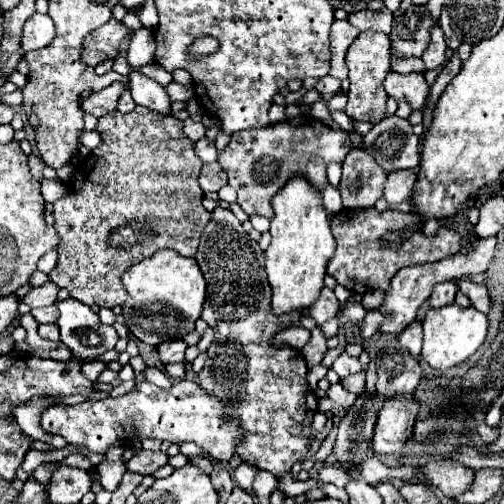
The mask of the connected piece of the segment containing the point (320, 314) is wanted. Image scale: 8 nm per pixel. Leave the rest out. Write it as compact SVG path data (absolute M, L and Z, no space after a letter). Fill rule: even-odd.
M321 288L319 298L317 298L317 300L311 304L311 308L309 308L309 316L311 316L313 320L317 320L319 324L323 324L323 322L335 318L337 310L339 310L339 300L335 298L333 290Z

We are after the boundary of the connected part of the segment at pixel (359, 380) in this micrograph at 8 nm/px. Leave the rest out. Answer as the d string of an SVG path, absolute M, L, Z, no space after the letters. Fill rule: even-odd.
M357 372L353 376L347 376L341 384L343 384L345 390L349 390L349 392L353 392L353 394L359 396L365 390L365 372Z

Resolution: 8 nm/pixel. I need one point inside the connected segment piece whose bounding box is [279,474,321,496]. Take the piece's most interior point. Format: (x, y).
(290, 487)

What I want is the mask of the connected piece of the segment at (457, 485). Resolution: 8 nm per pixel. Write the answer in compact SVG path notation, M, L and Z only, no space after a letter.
M429 462L423 466L423 476L449 498L457 498L473 484L473 470L459 462Z

